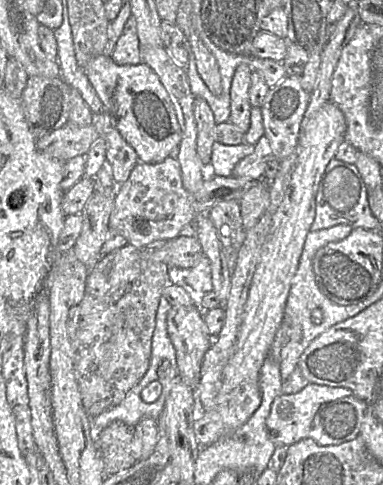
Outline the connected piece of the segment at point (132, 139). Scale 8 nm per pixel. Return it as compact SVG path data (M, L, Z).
M105 54L92 58L83 68L106 112L111 114L125 141L136 151L139 161L155 164L164 161L176 151L182 138L174 105L168 92L154 71L146 64L118 65Z

